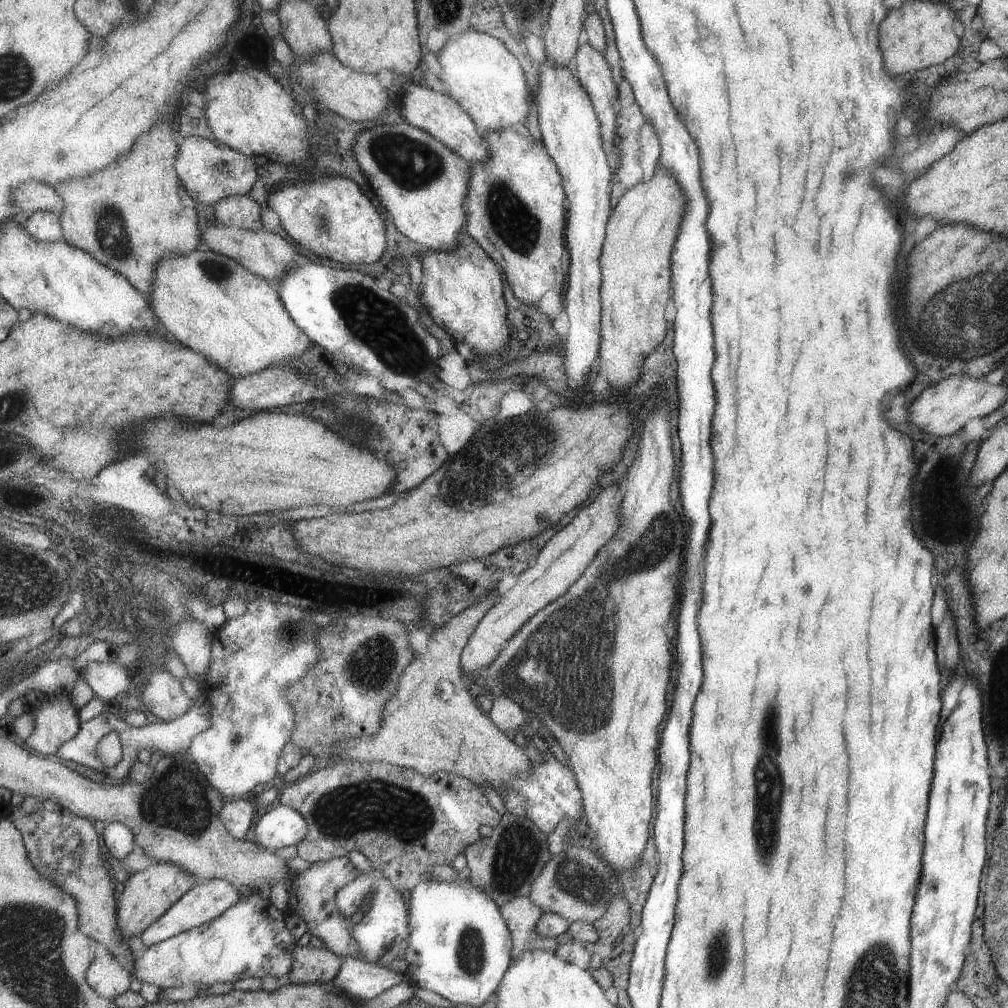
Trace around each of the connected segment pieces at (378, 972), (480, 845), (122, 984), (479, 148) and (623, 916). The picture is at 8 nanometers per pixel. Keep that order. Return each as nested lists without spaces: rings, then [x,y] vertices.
[[[339,956],[341,968],[335,976],[335,984],[345,988],[349,994],[357,996],[359,1000],[375,1000],[379,994],[401,986],[411,984],[411,976],[407,972],[395,972],[387,968],[379,968],[377,964],[367,964],[349,956]]]
[[[503,812],[501,824],[497,824],[487,838],[479,838],[465,850],[473,884],[485,888],[499,906],[515,898],[531,898],[531,884],[541,876],[547,862],[553,858],[547,846],[547,834],[543,834],[529,818]]]
[[[109,952],[107,956],[97,958],[89,970],[85,970],[89,986],[111,1000],[117,1000],[119,996],[129,992],[133,980],[133,974],[125,970],[115,958],[117,956]]]
[[[403,84],[403,88],[407,90],[403,116],[407,116],[407,122],[411,126],[417,126],[417,128],[429,132],[439,142],[443,142],[449,150],[453,150],[461,158],[465,158],[469,164],[487,166],[489,162],[493,162],[493,150],[491,150],[487,136],[479,130],[479,126],[471,118],[471,114],[457,100],[453,100],[453,96],[449,92],[445,92],[443,88],[439,88],[435,84],[429,88],[419,86],[419,84],[409,84],[409,86]]]
[[[615,894],[609,900],[609,908],[605,908],[605,916],[601,920],[593,922],[593,928],[597,932],[597,944],[601,946],[611,946],[619,934],[623,934],[629,928],[629,908],[619,894]]]

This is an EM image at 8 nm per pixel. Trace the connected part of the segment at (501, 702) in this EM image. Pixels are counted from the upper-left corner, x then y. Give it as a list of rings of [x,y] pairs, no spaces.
[[[493,696],[493,708],[489,716],[501,732],[507,732],[507,730],[519,732],[529,722],[527,710],[509,696]]]

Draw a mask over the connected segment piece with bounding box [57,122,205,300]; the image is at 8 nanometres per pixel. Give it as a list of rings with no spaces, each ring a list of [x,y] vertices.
[[[159,122],[153,128],[153,132],[141,136],[141,142],[137,142],[135,150],[129,156],[115,162],[113,168],[109,166],[105,172],[99,172],[95,176],[83,180],[69,180],[57,186],[59,194],[67,202],[61,218],[67,244],[93,254],[101,264],[125,276],[133,288],[137,288],[141,294],[145,294],[151,300],[153,300],[155,276],[159,264],[167,256],[175,258],[175,256],[187,256],[195,252],[201,244],[201,238],[205,236],[199,226],[199,204],[197,200],[193,200],[193,196],[187,194],[175,168],[177,152],[179,146],[173,140],[171,126]]]

